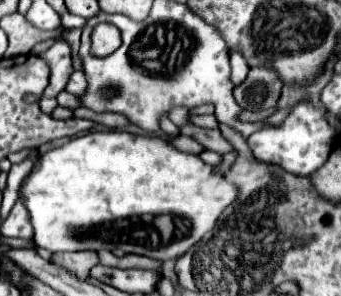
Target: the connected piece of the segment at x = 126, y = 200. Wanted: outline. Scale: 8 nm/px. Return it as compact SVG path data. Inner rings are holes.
M103 131L73 137L69 143L41 155L39 167L25 179L21 193L31 215L37 247L49 249L51 253L111 251L121 245L123 235L125 253L169 261L181 257L215 227L223 207L237 199L239 189L229 183L223 173L215 173L215 167L203 163L199 155L179 151L167 139L127 131ZM99 231L105 231L105 239L99 237Z

